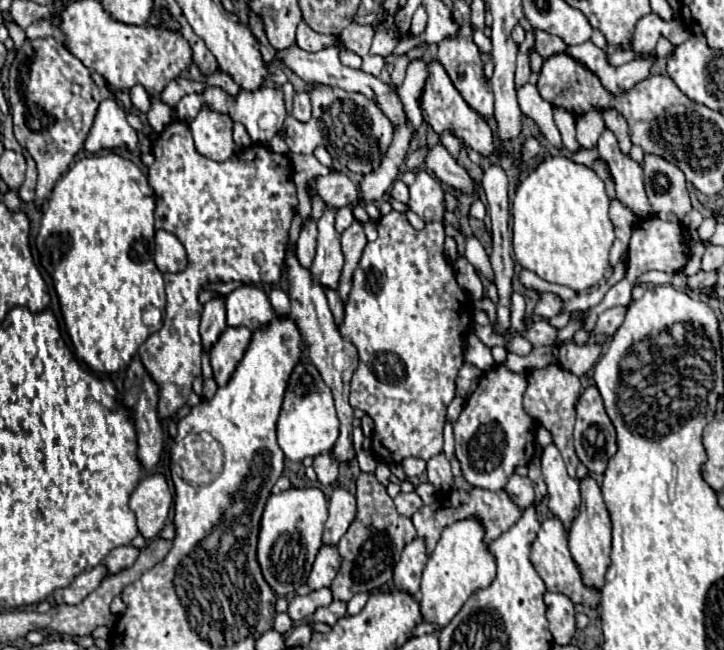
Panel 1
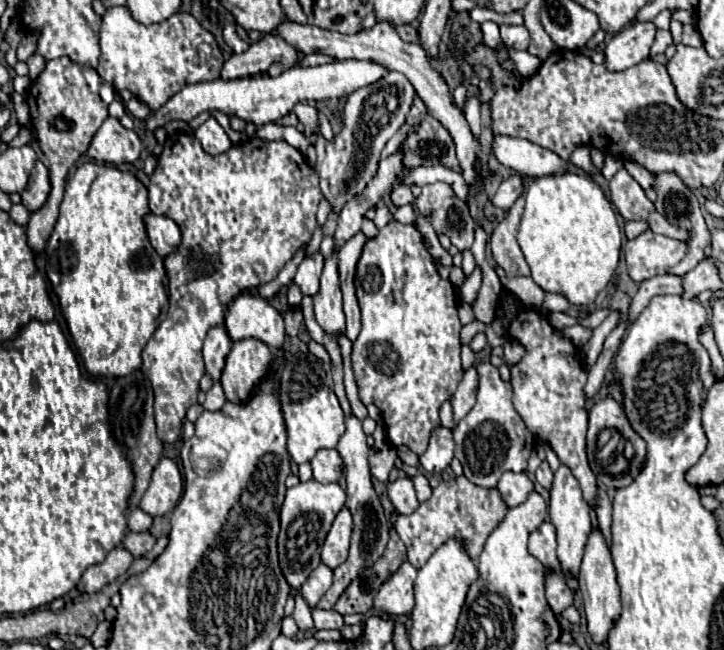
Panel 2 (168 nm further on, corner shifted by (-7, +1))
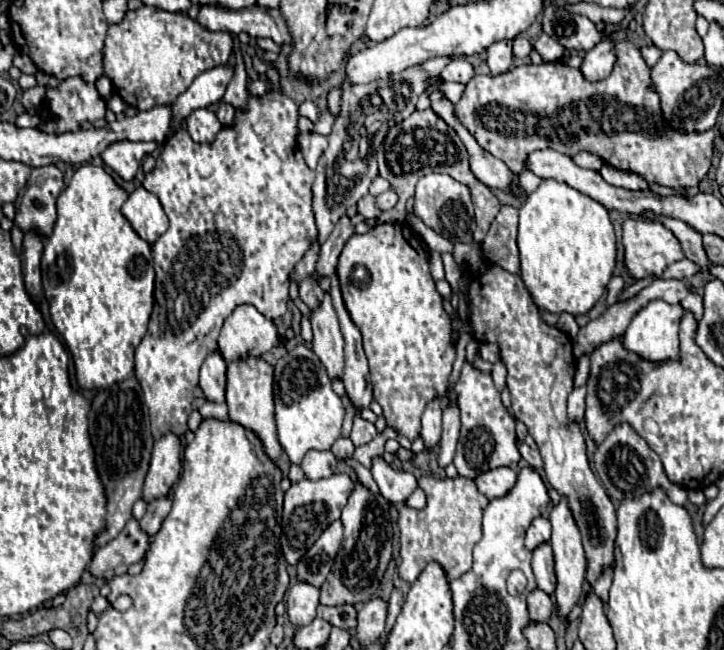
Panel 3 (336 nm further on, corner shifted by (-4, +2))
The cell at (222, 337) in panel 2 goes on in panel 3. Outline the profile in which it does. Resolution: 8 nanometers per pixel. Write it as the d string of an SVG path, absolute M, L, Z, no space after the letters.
M212 352L200 370L200 388L210 402L224 402L226 392L226 360Z

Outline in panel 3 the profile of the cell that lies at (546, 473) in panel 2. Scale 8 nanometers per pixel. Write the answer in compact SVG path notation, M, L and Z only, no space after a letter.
M518 440L518 450L520 450L522 458L524 458L530 466L534 466L536 470L542 468L542 458L540 458L540 452L538 452L538 450L532 450L524 440Z

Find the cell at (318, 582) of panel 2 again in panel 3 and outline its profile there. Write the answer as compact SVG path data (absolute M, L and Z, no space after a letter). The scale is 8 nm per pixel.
M296 582L288 590L286 610L294 628L302 628L316 618L318 596L320 596L320 590L316 590L314 586L306 586L306 582Z

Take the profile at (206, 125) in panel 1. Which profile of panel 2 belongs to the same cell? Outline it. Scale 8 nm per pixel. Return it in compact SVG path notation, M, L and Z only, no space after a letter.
M209 117L197 131L195 137L201 141L203 151L209 155L221 155L231 149L231 139L223 131L223 127L217 123L215 117Z

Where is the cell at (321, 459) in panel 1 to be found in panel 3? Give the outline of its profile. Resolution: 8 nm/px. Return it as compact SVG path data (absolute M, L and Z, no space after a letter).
M308 450L300 468L304 470L308 480L320 480L320 478L328 478L334 474L336 470L336 456L328 450L328 452L320 452L320 450Z

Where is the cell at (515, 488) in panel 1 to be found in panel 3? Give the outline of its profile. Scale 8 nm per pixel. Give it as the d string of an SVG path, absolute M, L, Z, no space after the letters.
M502 466L502 468L494 468L494 470L478 474L474 478L474 482L476 482L478 492L482 492L488 500L494 500L494 498L500 498L502 494L506 494L506 490L510 490L510 486L514 486L516 476L518 476L516 470Z

